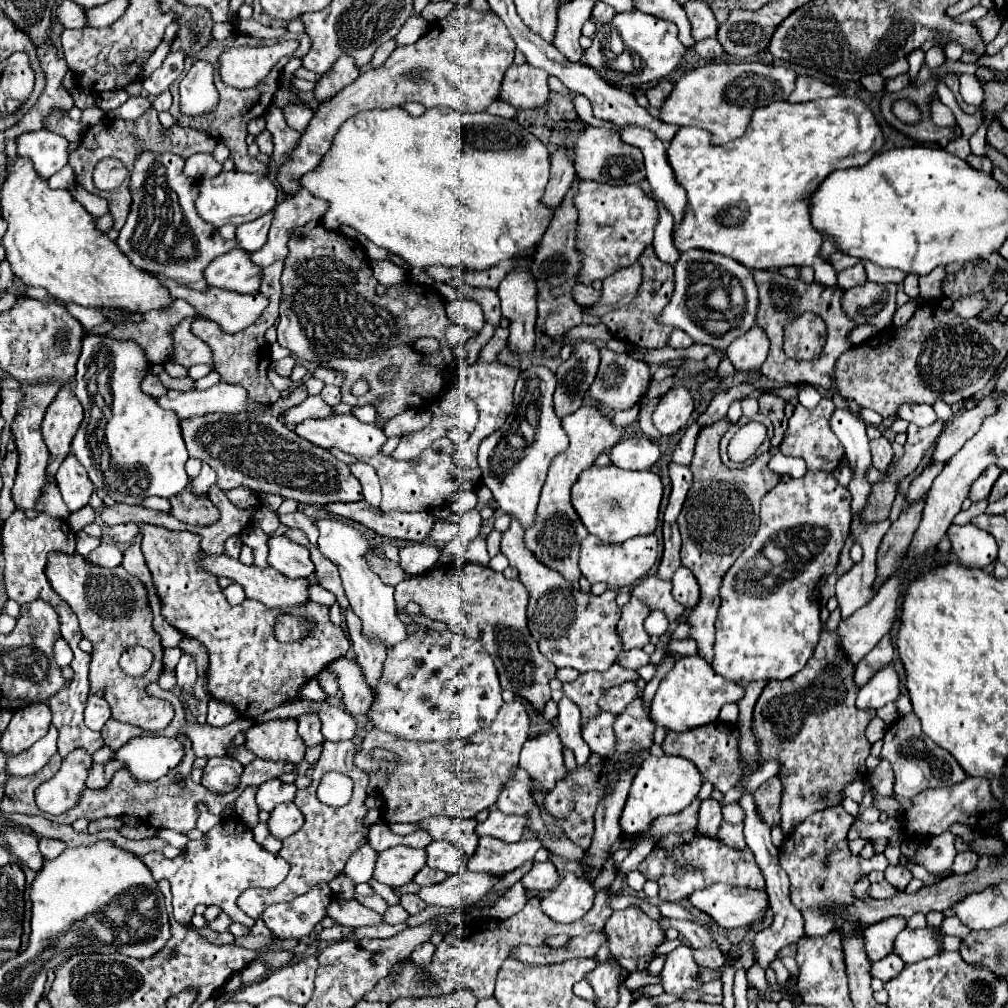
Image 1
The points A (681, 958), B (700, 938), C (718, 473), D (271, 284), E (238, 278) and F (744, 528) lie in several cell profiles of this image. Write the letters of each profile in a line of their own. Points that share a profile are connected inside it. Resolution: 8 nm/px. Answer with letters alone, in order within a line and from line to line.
A
B
C F
D
E

